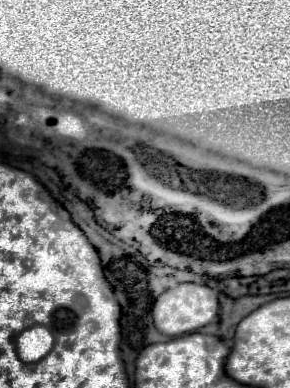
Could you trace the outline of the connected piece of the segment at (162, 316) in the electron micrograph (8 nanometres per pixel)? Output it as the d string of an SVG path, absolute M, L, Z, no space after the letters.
M179 283L177 287L161 293L153 305L155 327L163 335L169 335L169 337L197 331L197 329L205 327L207 323L211 323L217 317L217 313L219 313L217 291L207 287L207 285L199 285L199 283Z

